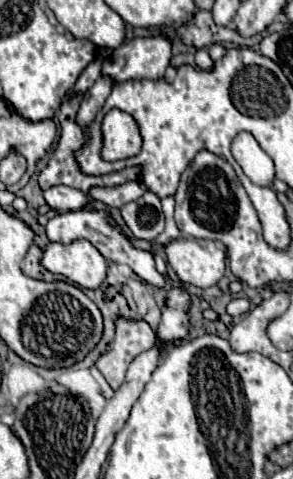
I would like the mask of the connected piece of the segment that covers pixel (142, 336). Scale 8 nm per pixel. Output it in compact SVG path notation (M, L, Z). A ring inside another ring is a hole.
M117 321L115 339L107 351L99 357L97 369L103 373L107 383L117 391L125 379L129 363L149 347L155 345L155 331L145 321Z

